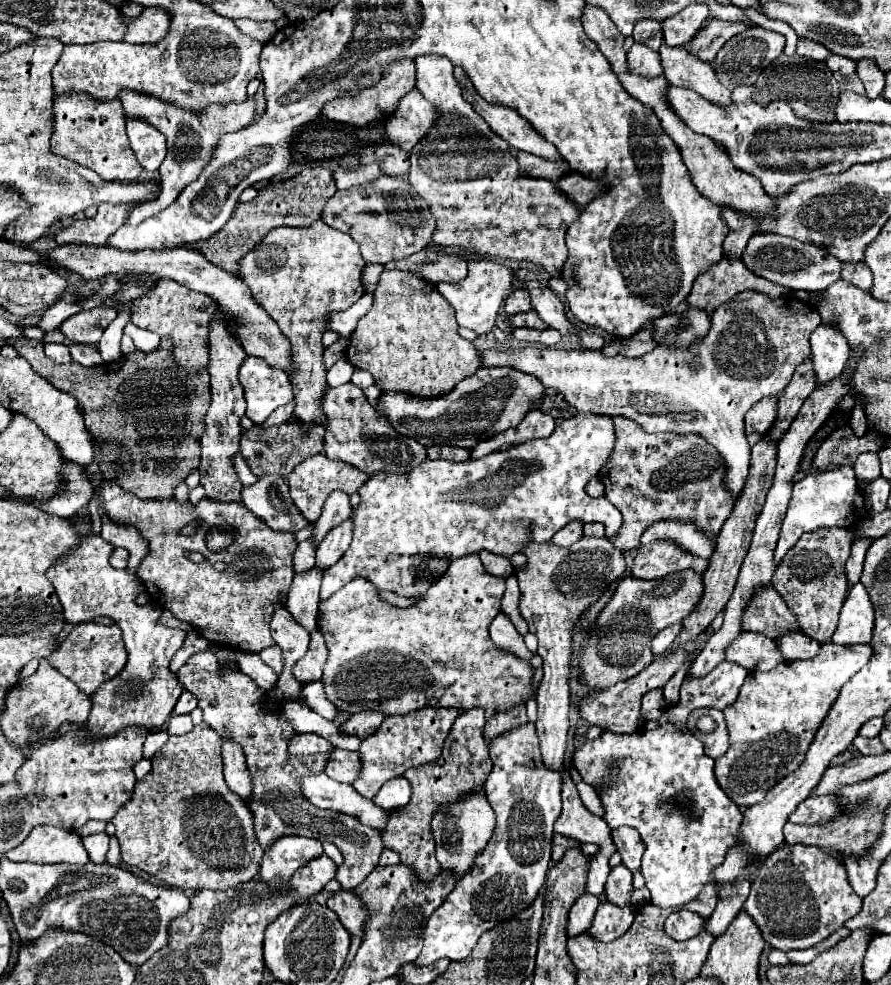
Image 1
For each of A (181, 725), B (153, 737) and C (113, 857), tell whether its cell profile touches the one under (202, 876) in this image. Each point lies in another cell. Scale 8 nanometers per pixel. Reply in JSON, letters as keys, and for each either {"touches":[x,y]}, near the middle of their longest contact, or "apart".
{"A":{"touches":[184,733]},"B":{"touches":[160,747]},"C":{"touches":[120,846]}}

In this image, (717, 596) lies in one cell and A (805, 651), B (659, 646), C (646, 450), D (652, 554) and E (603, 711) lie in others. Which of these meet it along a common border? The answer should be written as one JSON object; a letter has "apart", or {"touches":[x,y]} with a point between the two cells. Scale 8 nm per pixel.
{"A":"apart","B":{"touches":[677,634]},"C":{"touches":[726,519]},"D":{"touches":[708,566]},"E":{"touches":[688,642]}}

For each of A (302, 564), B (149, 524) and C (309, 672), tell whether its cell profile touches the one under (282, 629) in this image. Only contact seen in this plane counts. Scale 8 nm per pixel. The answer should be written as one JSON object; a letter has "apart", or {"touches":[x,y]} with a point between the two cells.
{"A":"apart","B":{"touches":[271,620]},"C":{"touches":[305,651]}}

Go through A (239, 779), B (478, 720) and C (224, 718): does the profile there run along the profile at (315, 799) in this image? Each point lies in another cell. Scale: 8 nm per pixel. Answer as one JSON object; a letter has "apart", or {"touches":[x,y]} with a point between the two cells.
{"A":"apart","B":{"touches":[386,821]},"C":{"touches":[329,809]}}

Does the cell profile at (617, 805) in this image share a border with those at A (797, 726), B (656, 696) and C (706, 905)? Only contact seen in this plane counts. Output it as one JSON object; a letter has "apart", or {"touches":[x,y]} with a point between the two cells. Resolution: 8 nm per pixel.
{"A":{"touches":[720,786]},"B":{"touches":[658,717]},"C":{"touches":[700,891]}}

